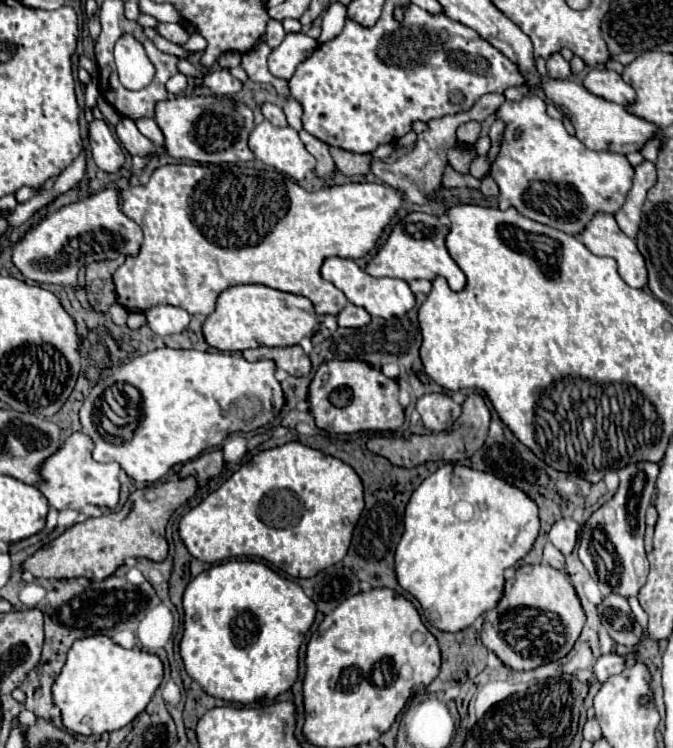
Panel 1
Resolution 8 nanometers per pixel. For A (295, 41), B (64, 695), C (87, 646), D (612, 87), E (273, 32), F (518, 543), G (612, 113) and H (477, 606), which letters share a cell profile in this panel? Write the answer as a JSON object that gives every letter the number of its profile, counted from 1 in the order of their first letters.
{"A":1,"B":2,"C":2,"D":3,"E":4,"F":5,"G":6,"H":5}

